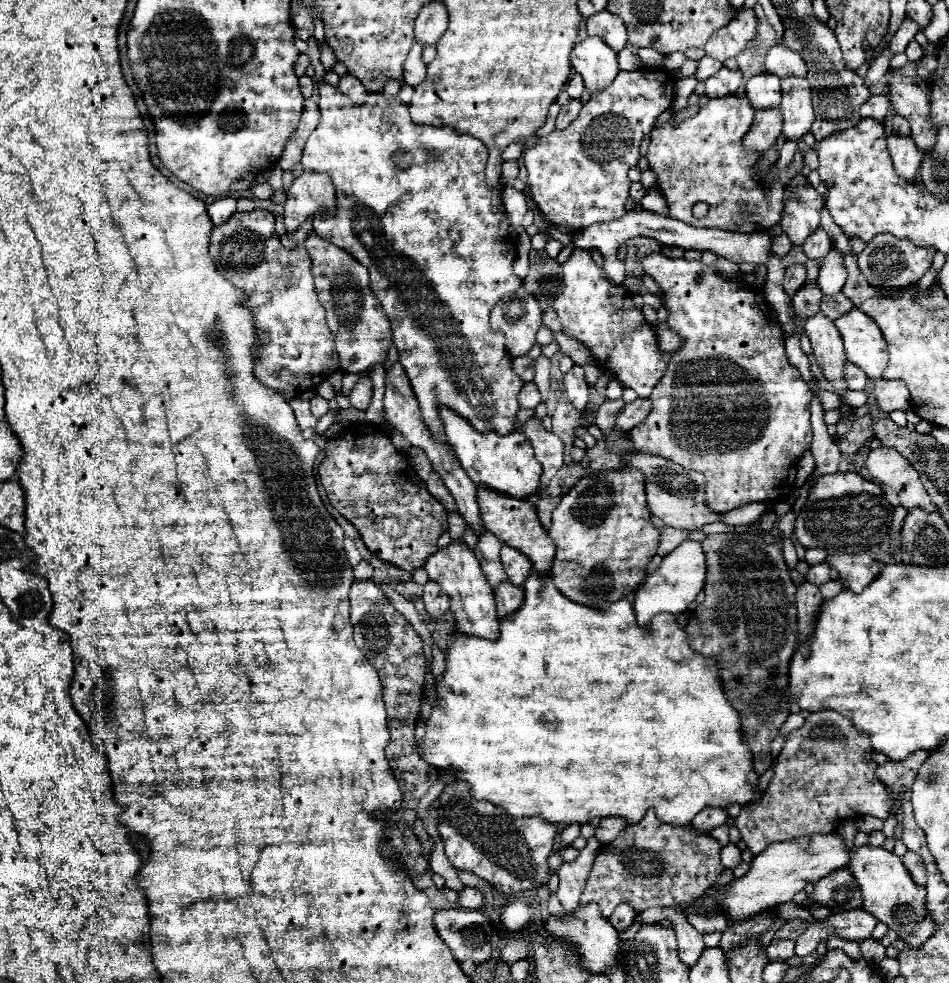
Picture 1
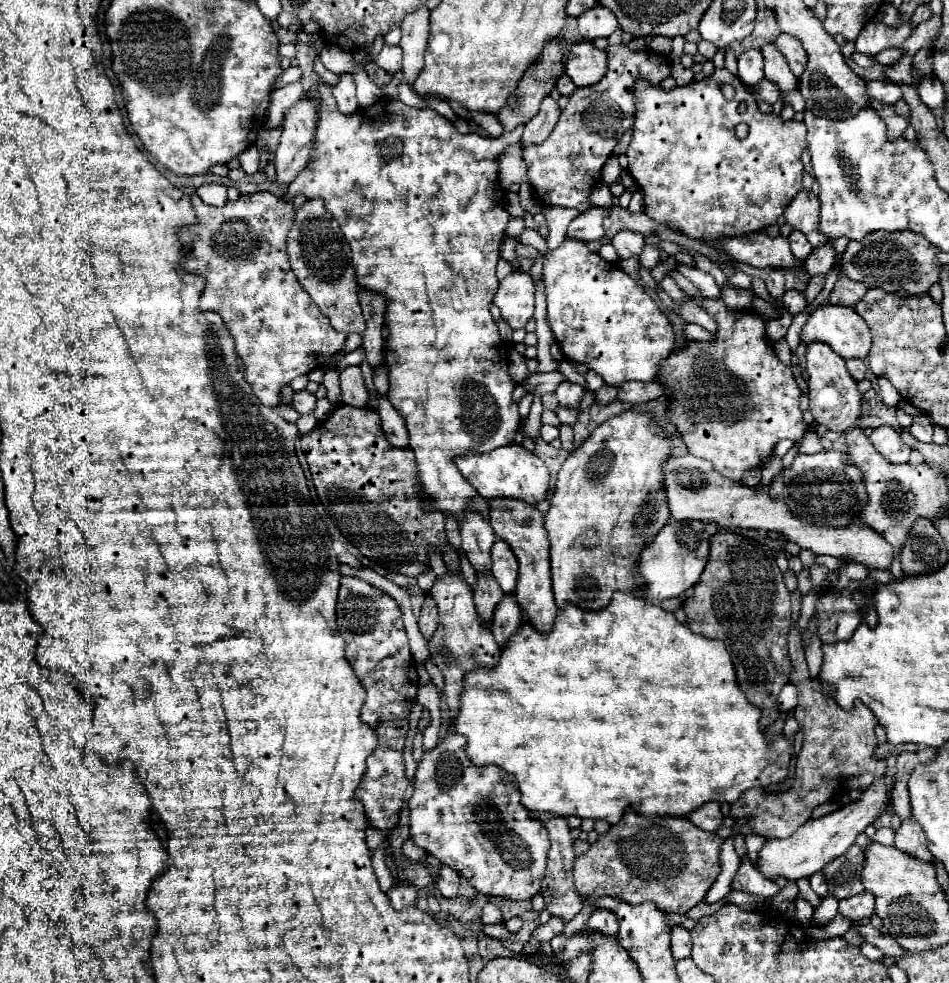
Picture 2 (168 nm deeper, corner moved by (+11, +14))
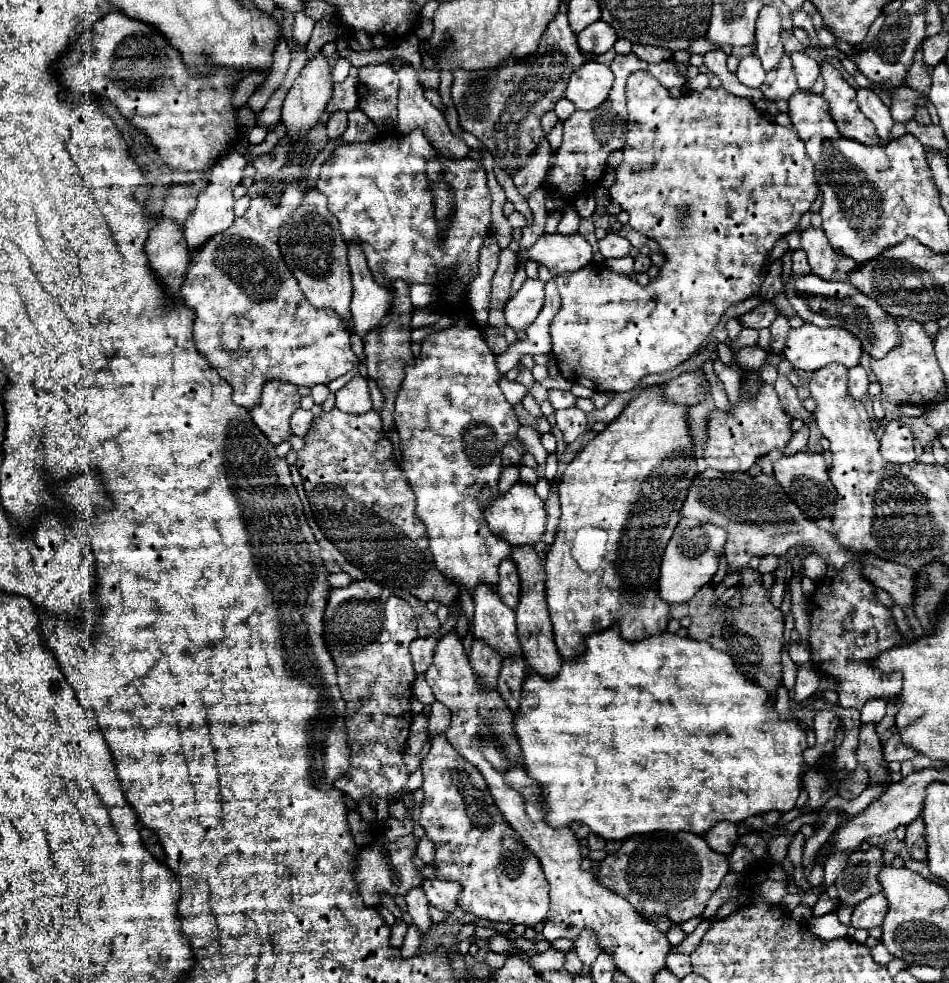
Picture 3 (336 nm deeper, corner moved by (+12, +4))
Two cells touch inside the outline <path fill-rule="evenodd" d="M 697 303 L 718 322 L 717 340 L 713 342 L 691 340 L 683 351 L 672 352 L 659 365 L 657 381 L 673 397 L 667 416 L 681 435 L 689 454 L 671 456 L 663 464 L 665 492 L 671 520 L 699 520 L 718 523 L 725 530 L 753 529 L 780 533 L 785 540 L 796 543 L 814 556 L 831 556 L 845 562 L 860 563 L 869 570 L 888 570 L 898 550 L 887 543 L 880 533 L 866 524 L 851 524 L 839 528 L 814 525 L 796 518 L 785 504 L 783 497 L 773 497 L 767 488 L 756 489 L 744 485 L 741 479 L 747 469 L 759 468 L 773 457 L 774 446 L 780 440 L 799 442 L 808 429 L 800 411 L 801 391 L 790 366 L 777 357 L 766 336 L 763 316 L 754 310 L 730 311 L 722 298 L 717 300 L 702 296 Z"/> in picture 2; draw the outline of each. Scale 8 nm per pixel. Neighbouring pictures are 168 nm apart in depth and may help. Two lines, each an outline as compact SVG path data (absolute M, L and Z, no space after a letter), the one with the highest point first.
M702 296L697 303L706 313L714 315L716 322L718 322L718 331L716 332L717 340L713 342L691 340L688 347L683 351L672 352L670 356L659 365L657 381L660 382L663 388L665 388L667 392L670 392L671 397L673 397L669 411L667 411L667 416L669 417L670 424L674 424L679 431L681 440L683 440L683 444L687 447L689 454L710 461L713 464L713 468L716 469L716 472L720 473L721 476L728 477L729 480L741 481L747 469L764 466L764 464L773 457L774 446L776 446L776 443L780 440L790 439L791 441L799 442L803 438L802 436L808 429L808 424L802 419L803 412L800 411L801 391L794 379L791 367L784 365L784 363L780 361L773 349L773 345L769 342L766 336L766 326L763 316L752 309L730 311L730 309L726 307L726 304L724 304L722 298L715 300Z
M695 455L671 456L663 464L665 492L670 508L671 520L699 520L718 523L725 530L753 529L780 533L785 540L796 543L801 549L811 551L814 556L831 556L845 562L860 563L869 570L888 570L898 550L887 543L880 533L866 524L851 524L839 528L829 525L814 525L796 518L785 504L783 497L773 497L767 488L756 489L744 485L743 481L729 480L713 468L710 461Z

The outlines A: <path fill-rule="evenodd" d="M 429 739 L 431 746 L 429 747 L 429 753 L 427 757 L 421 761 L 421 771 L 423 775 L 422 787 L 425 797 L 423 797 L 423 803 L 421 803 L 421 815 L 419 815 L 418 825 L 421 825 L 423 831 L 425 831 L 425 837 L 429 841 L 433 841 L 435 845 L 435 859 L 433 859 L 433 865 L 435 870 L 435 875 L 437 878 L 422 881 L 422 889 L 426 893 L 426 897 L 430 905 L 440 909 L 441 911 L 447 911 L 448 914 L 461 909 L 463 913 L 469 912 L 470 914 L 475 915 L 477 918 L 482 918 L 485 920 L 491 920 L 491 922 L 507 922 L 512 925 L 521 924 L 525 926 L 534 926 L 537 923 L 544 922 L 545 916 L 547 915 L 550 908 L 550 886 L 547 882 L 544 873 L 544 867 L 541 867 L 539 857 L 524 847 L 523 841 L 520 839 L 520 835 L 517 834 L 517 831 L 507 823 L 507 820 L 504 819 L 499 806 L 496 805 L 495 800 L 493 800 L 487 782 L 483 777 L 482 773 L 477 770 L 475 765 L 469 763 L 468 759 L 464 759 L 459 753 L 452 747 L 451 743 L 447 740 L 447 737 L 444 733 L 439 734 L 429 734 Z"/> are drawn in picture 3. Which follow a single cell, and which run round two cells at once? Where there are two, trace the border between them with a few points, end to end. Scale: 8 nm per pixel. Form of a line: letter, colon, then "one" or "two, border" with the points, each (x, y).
A: two, border (437, 878), (452, 879), (459, 884), (461, 889), (457, 897), (458, 908)

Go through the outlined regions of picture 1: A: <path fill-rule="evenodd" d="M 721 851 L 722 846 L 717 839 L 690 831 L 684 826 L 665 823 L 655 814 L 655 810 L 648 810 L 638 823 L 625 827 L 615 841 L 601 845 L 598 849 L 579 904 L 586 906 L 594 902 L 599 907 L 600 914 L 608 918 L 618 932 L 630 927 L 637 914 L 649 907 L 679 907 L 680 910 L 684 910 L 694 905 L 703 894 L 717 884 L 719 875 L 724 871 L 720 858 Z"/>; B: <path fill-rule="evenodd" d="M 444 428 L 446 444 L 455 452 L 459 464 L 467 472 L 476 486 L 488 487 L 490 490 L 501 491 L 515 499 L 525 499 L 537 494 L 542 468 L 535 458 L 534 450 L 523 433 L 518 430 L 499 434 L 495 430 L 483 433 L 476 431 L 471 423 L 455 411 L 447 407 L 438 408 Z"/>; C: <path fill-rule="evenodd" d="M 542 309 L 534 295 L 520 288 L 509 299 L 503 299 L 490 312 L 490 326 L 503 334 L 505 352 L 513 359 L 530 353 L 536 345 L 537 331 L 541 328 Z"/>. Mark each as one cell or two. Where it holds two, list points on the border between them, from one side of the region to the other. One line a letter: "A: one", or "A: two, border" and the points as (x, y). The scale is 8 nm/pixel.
A: two, border (637, 913), (626, 902), (621, 902), (608, 918)
B: one
C: one

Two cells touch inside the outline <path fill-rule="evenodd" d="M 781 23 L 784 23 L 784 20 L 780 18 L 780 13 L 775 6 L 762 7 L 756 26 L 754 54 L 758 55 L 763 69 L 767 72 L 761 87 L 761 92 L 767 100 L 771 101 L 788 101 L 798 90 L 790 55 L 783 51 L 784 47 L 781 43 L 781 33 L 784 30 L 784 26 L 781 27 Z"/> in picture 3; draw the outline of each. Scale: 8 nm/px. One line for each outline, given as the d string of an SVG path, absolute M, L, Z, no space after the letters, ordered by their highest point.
M775 6L762 7L756 26L754 54L758 55L766 72L778 70L782 64L783 54L786 54L781 43L781 33L784 30L781 23L784 23L784 20L780 18Z
M783 54L778 70L767 72L761 92L767 100L788 101L797 92L796 77L792 70L790 55Z

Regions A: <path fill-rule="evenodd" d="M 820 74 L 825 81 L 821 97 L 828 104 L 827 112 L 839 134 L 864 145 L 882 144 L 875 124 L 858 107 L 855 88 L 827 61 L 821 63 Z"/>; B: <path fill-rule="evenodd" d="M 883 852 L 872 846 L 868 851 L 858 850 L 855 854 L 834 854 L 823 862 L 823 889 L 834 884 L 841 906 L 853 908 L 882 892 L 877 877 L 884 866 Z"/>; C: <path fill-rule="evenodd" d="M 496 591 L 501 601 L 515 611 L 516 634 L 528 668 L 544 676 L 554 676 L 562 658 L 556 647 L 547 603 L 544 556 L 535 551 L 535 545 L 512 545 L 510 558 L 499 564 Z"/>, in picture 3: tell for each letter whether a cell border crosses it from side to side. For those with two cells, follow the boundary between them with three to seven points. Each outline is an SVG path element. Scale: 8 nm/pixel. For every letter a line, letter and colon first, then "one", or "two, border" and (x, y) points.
A: one
B: two, border (850, 854), (847, 857), (845, 866), (834, 879), (834, 883)
C: two, border (510, 558), (516, 567), (519, 578), (518, 603), (514, 610)

